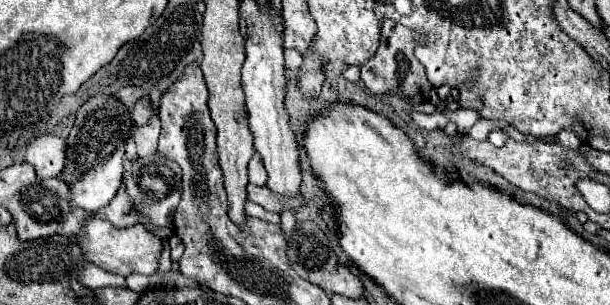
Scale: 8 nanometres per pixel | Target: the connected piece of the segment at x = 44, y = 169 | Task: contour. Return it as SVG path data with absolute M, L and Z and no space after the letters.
M45 135L35 139L25 155L25 161L39 171L39 177L49 179L57 177L63 167L65 167L65 151L67 151L67 141L55 135Z

